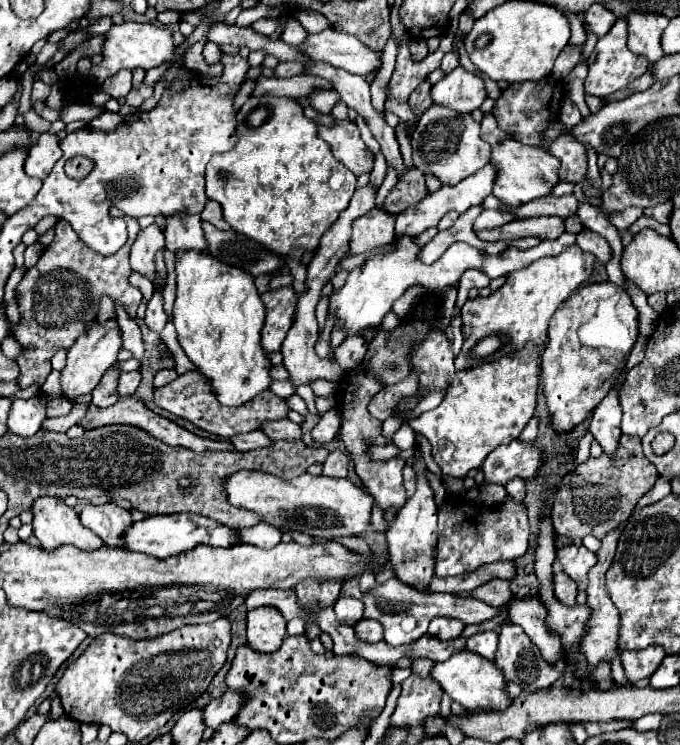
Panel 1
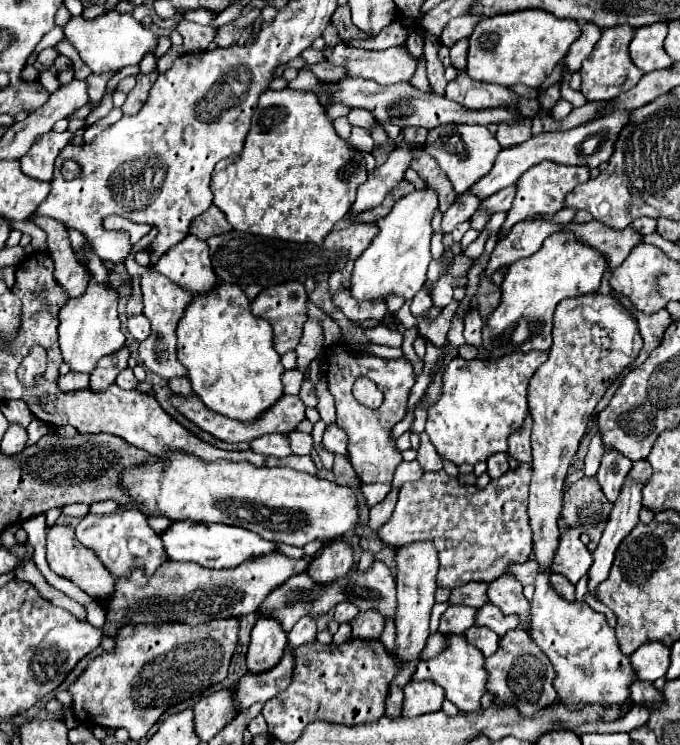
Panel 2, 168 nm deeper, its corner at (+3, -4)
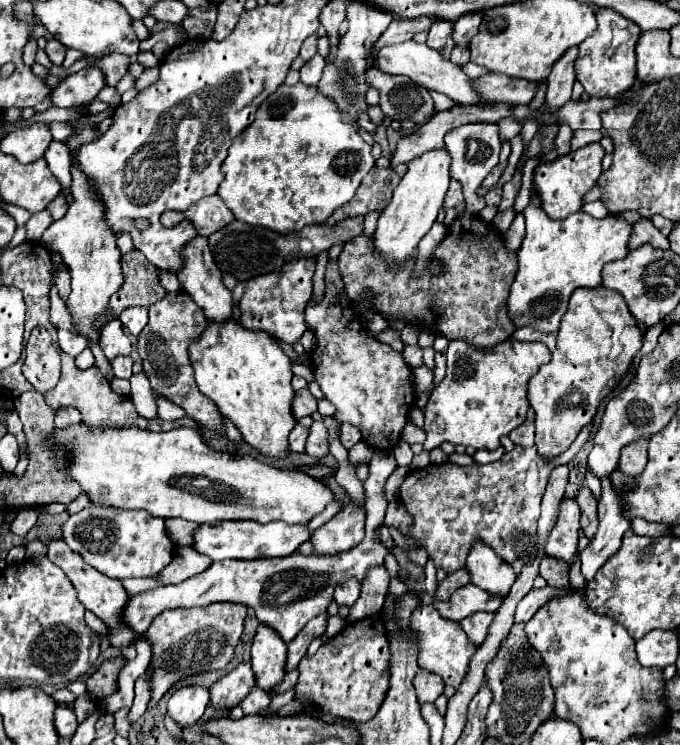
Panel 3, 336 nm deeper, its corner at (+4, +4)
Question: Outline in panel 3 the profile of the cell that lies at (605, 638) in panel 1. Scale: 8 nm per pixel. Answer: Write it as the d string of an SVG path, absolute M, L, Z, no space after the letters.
M641 438L635 440L631 444L627 444L621 450L621 462L619 462L619 470L629 474L629 476L637 476L637 472L641 472L647 464L647 442L649 438Z

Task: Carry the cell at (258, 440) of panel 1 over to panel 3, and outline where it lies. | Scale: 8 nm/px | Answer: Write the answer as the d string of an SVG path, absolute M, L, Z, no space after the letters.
M297 424L297 426L291 430L291 434L289 434L289 448L291 448L291 452L303 452L303 450L305 450L305 440L307 440L307 436L309 436L309 428Z

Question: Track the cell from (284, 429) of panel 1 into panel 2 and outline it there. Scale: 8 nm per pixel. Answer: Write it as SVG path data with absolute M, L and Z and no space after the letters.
M288 432L288 444L292 448L294 454L310 454L312 450L312 436L310 434L302 434L302 432Z

